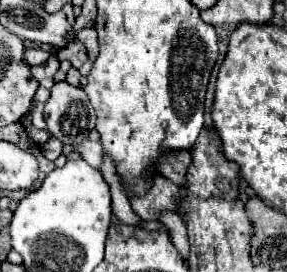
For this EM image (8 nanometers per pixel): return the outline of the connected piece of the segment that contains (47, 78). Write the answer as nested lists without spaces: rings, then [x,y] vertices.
[[[51,55],[45,63],[41,63],[41,65],[33,65],[31,67],[31,73],[33,73],[33,77],[41,83],[41,87],[45,87],[45,89],[51,89],[53,87],[53,75],[57,73],[57,69],[59,69],[59,59],[55,57],[55,55]]]

